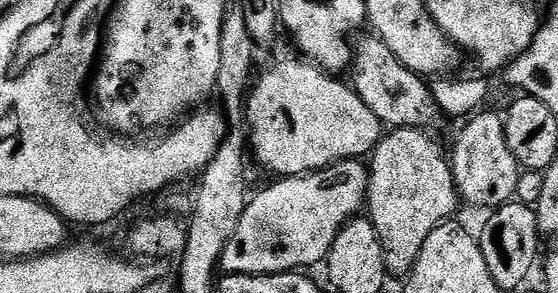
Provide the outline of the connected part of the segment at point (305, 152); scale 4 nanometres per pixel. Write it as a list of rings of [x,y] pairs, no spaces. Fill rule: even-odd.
[[[302,57],[283,58],[268,74],[258,75],[246,99],[246,124],[249,127],[249,150],[275,176],[292,178],[323,170],[334,162],[359,160],[370,155],[383,139],[385,126],[369,110],[350,85],[338,82],[334,73],[321,70]]]

